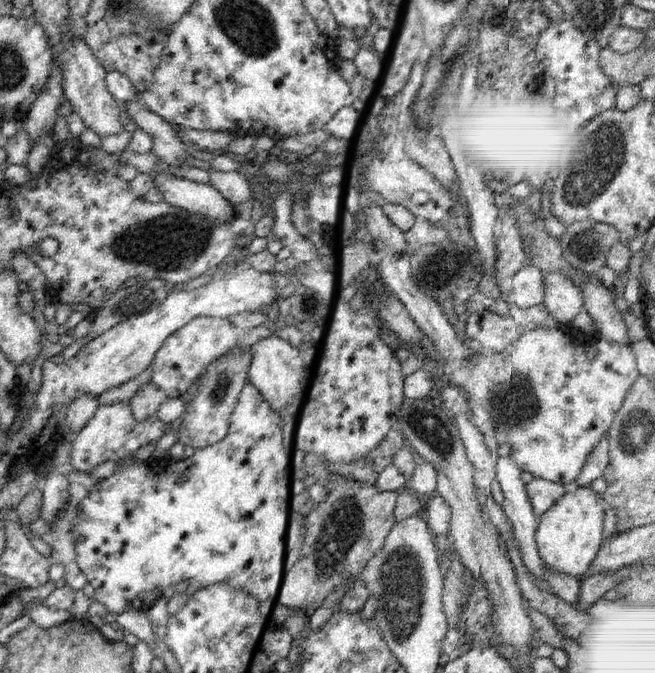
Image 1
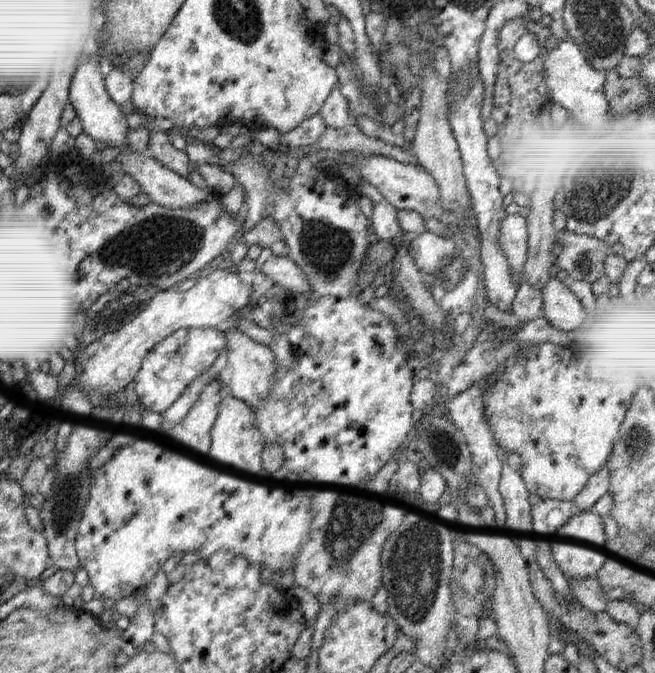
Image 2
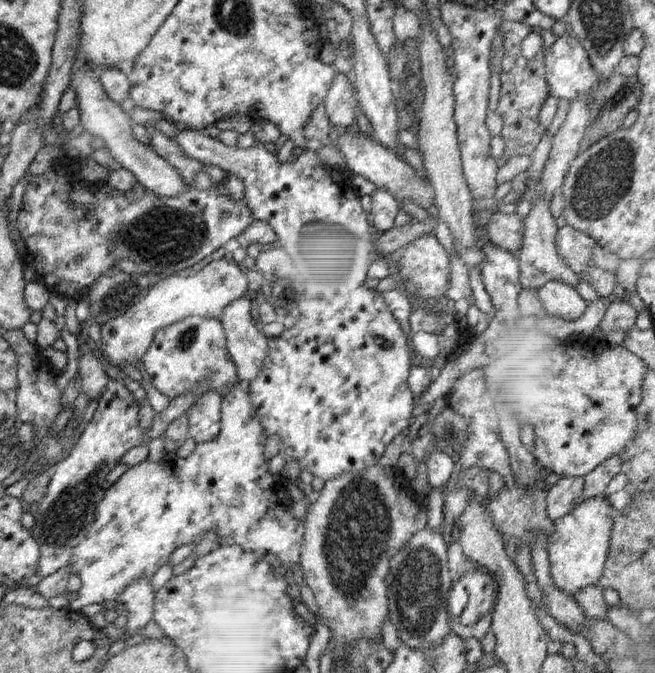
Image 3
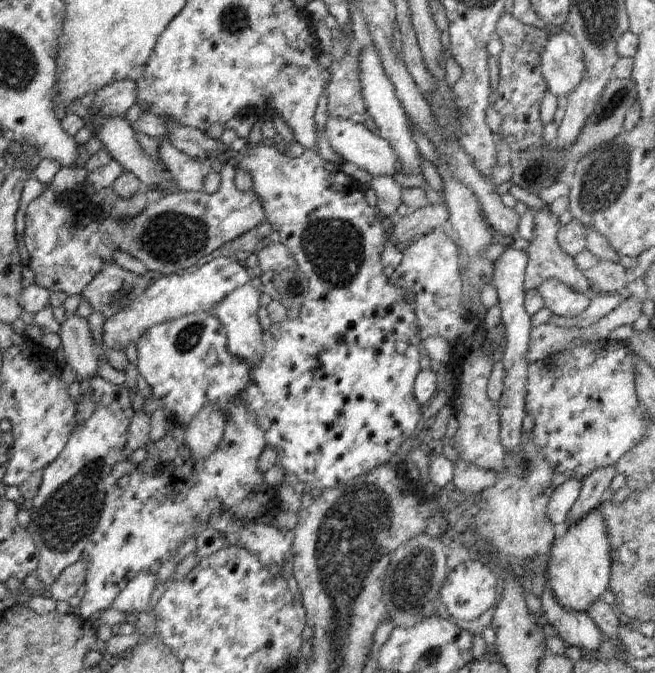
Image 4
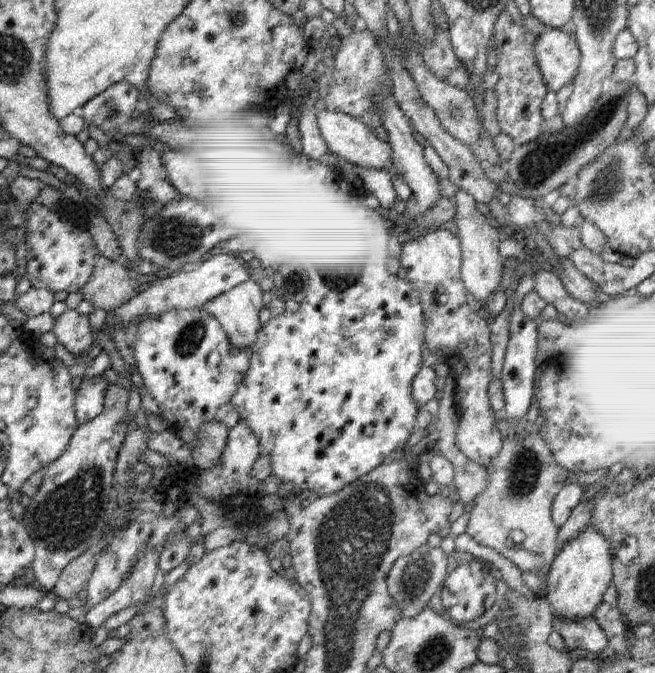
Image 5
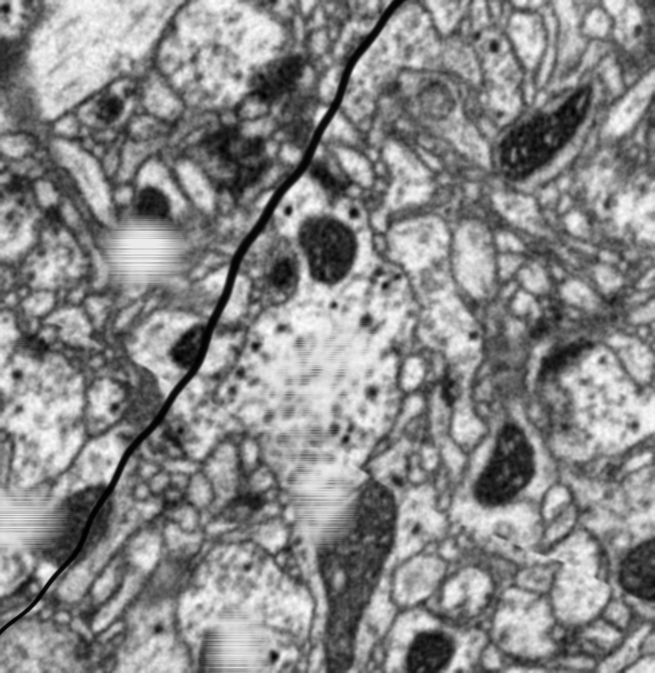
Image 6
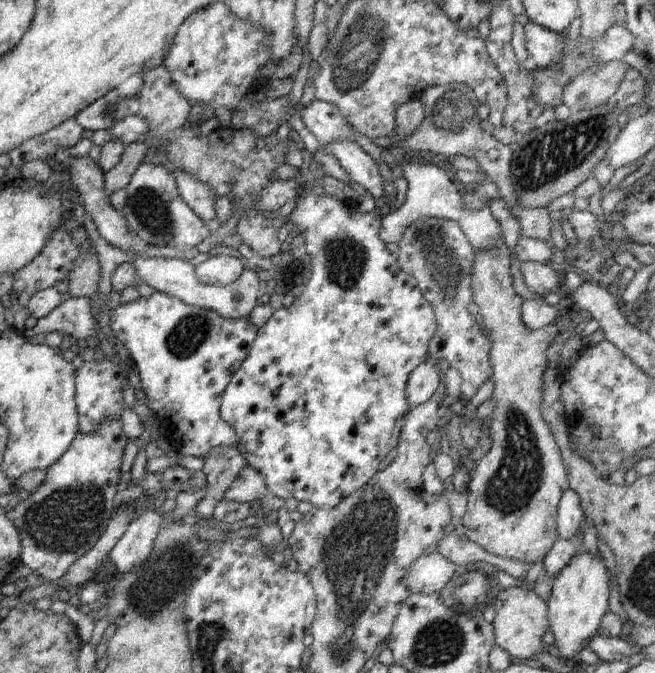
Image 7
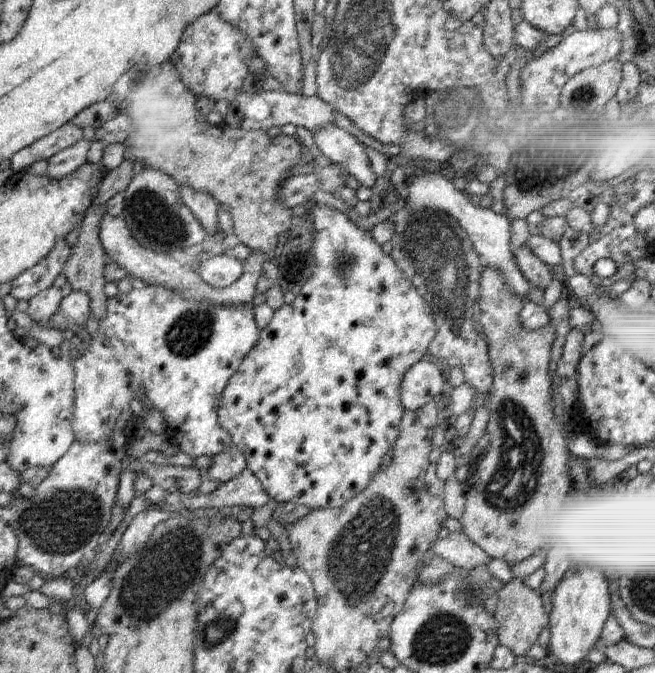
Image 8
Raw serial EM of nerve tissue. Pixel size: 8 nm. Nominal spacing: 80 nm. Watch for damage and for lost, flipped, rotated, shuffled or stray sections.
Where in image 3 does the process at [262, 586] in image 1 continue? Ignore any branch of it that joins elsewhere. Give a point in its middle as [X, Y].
[226, 487]

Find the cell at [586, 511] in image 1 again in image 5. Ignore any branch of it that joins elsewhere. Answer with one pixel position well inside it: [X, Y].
[582, 571]

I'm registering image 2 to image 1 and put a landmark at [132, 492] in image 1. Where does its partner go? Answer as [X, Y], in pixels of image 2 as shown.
[132, 465]

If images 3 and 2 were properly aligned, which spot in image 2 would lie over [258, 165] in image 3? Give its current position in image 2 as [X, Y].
[259, 169]

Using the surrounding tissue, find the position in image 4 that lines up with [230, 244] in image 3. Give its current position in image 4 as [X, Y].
[232, 243]

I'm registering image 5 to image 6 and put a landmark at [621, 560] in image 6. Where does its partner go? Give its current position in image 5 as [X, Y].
[631, 572]

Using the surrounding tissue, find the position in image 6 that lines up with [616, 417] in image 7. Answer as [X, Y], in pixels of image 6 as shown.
[608, 416]

